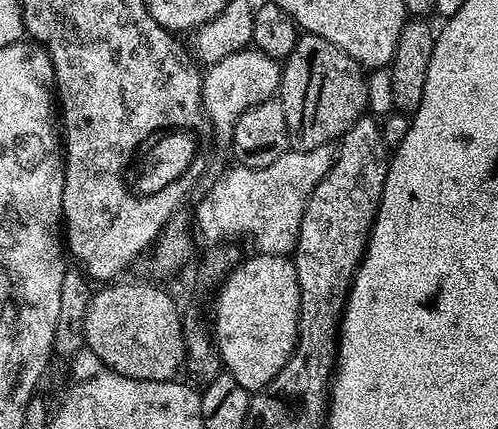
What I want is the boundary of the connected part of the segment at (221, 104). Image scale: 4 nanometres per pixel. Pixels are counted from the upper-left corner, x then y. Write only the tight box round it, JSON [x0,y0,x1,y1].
[202,50,281,138]

